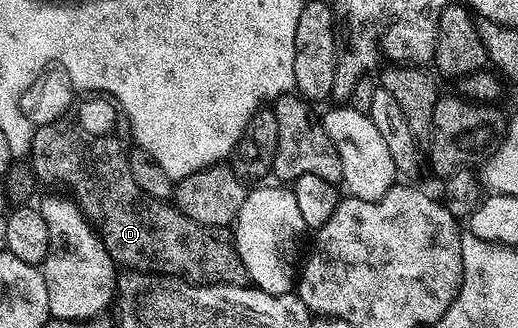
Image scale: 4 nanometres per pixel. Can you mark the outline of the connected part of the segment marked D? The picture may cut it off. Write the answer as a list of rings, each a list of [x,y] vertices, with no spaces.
[[[84,96],[80,100],[73,101],[65,114],[53,123],[35,127],[30,161],[37,179],[41,183],[60,181],[70,193],[76,194],[75,204],[99,235],[104,251],[121,267],[170,274],[194,286],[245,285],[249,281],[248,274],[235,246],[233,231],[219,224],[190,220],[179,206],[142,192],[138,180],[134,180],[134,172],[130,172],[130,159],[124,162],[124,156],[130,152],[134,142],[124,111],[107,96]]]

